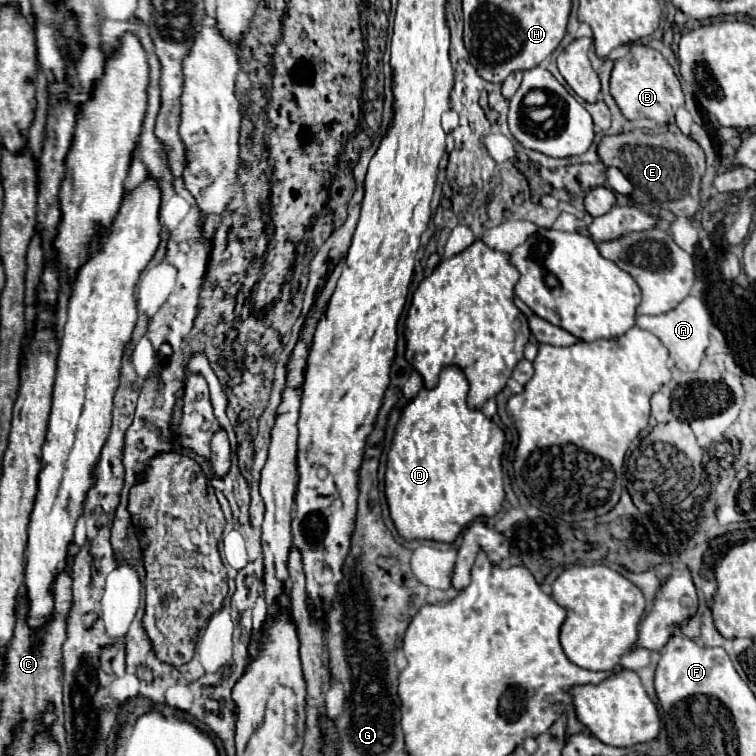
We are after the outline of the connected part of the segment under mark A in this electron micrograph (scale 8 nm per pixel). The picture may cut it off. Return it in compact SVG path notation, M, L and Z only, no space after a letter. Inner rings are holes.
M685 297L677 309L663 313L663 315L639 315L637 317L637 325L641 329L651 331L653 335L657 335L661 339L661 343L669 349L671 359L675 361L675 367L679 367L681 371L697 371L701 357L709 345L709 327L711 327L711 315L703 303L701 297Z

